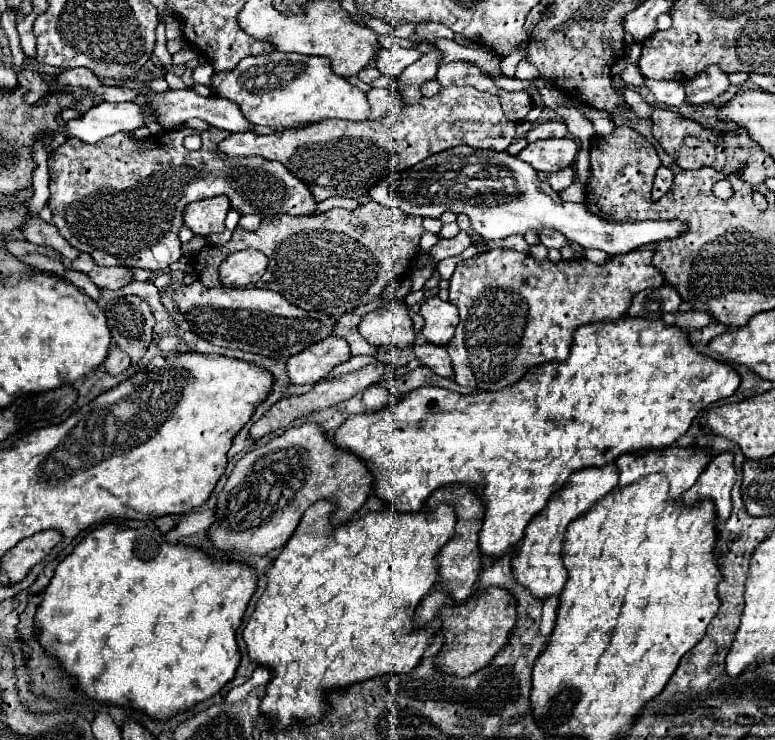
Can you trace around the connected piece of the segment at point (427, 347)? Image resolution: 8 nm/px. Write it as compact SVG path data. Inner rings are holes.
M421 342L413 346L415 356L421 364L425 364L427 368L431 368L437 376L449 378L453 376L453 366L451 366L451 358L445 350L445 346L433 346L429 342Z

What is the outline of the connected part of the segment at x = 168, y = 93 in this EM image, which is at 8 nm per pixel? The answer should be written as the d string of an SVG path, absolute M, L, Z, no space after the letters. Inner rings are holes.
M191 88L165 90L165 92L149 92L147 94L147 104L157 114L157 118L161 118L161 126L165 130L169 130L173 126L181 126L189 118L201 118L201 120L209 122L211 126L221 128L221 130L229 130L229 132L247 132L247 130L255 128L249 122L249 118L245 118L245 114L241 114L241 108L237 108L235 102L229 102L229 100L217 98L217 96L203 98L203 96L195 94Z

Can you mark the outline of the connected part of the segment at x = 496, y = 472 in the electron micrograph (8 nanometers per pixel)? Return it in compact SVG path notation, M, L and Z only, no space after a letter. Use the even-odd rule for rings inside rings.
M619 318L619 320L613 320L613 322L595 322L595 324L581 326L573 334L571 354L565 362L549 362L549 364L541 364L537 368L531 368L519 382L511 384L509 388L503 388L503 390L497 390L497 392L479 392L479 394L467 394L465 396L465 394L445 390L445 388L423 386L419 390L407 392L397 404L389 404L379 412L349 416L347 422L335 432L333 444L339 450L351 452L351 454L355 454L357 458L361 458L365 462L365 466L373 474L375 496L385 500L397 512L411 512L411 514L421 512L421 508L423 508L425 500L431 496L431 492L435 492L437 488L441 488L449 482L475 482L473 492L477 492L477 498L481 498L481 502L485 506L483 528L479 532L479 550L481 550L483 556L487 556L491 562L495 562L495 560L503 558L511 548L517 546L517 542L525 534L525 526L533 520L533 516L537 516L547 506L549 498L565 486L567 478L573 472L577 472L581 468L611 464L621 454L635 454L635 452L641 452L641 450L667 448L669 444L673 444L679 436L683 436L689 430L689 426L691 426L693 418L699 414L699 410L705 410L715 400L731 396L737 390L737 386L739 386L739 374L733 368L729 368L727 364L721 364L713 358L707 358L707 356L701 356L701 354L693 352L689 348L687 336L679 328L665 326L663 320L649 322L645 318Z

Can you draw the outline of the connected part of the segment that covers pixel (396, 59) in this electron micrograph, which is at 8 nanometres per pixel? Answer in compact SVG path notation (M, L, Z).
M381 48L375 56L377 68L391 78L397 78L401 74L403 68L407 68L409 64L417 62L423 56L423 52L415 50L415 48L393 48L393 50L385 50Z

